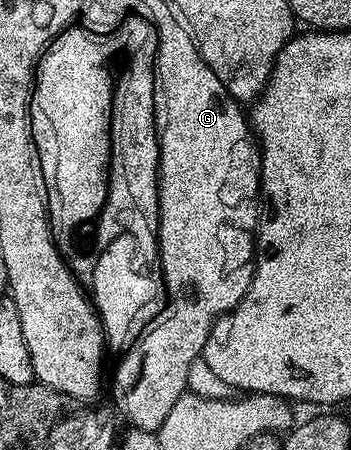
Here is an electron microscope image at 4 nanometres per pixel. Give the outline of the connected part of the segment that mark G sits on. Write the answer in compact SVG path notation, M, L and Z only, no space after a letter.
M180 20L160 21L156 22L157 26L157 55L153 63L153 96L151 98L151 108L153 110L153 123L157 135L157 236L159 238L159 256L161 258L161 267L163 270L163 280L170 290L173 289L177 293L193 293L190 297L177 297L173 302L170 300L164 306L163 315L156 318L150 318L151 324L157 327L157 335L151 335L147 341L140 336L125 354L117 361L117 366L113 369L113 393L121 400L119 402L120 412L130 422L132 428L142 429L145 432L156 434L157 430L163 427L163 419L167 419L171 407L175 407L177 400L186 393L191 392L205 399L223 399L230 400L235 391L229 384L223 382L219 375L215 375L215 371L211 371L205 359L202 357L205 351L205 344L209 338L211 327L217 319L224 313L230 313L238 303L243 299L243 295L247 295L247 291L251 287L251 279L253 278L253 265L251 262L255 257L255 234L259 224L259 209L253 204L258 204L259 190L261 188L261 154L259 152L258 142L255 140L254 134L251 132L250 122L241 114L242 106L230 93L223 87L223 83L219 83L219 75L215 75L215 71L211 67L207 67L207 63L201 58L201 53L197 50L197 42L193 40L192 33Z

